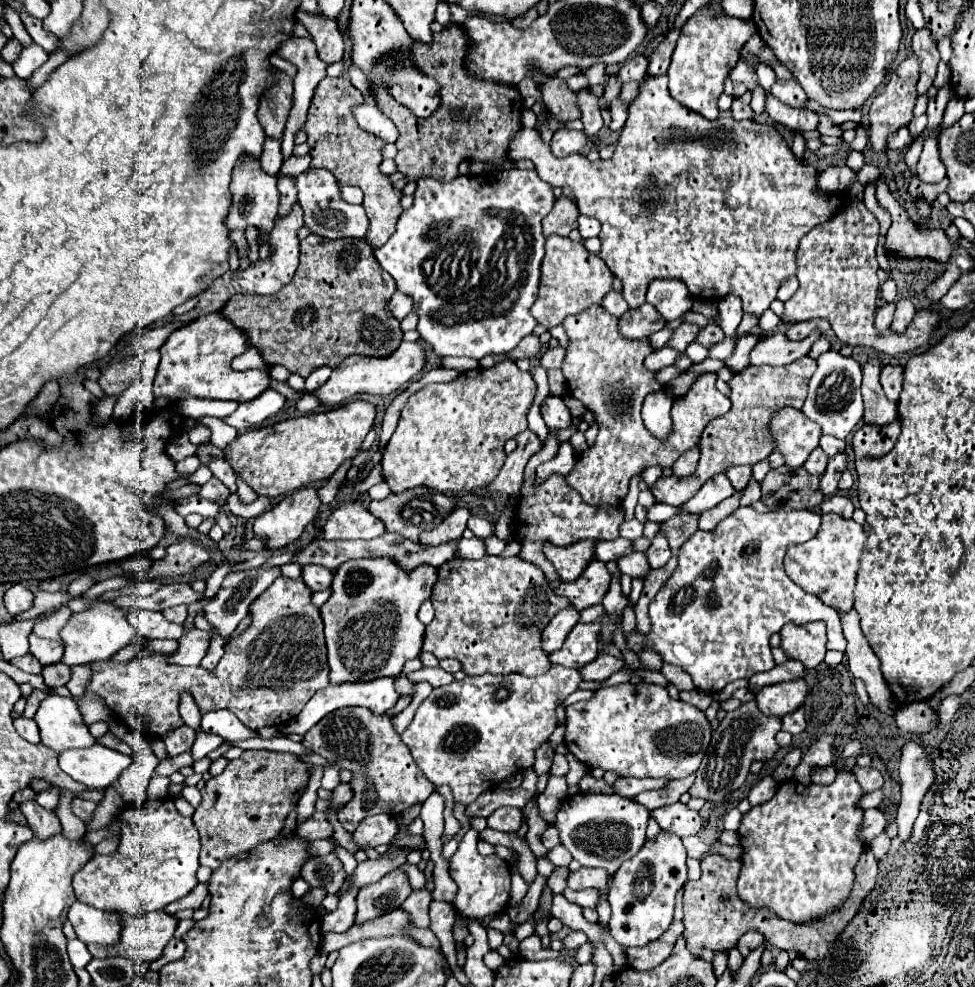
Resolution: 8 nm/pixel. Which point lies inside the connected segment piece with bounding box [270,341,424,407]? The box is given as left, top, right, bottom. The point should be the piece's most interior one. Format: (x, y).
(356, 374)

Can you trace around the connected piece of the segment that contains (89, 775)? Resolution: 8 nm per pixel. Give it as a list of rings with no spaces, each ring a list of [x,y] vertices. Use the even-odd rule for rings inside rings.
[[[100,743],[88,749],[66,749],[58,755],[60,769],[88,789],[104,791],[132,763],[132,757],[112,751]]]

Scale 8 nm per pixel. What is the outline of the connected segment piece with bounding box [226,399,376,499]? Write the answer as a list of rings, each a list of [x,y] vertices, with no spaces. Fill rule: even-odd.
[[[352,401],[338,409],[294,417],[276,425],[238,435],[226,447],[226,459],[258,493],[270,499],[326,481],[344,461],[352,459],[374,423],[376,409],[368,401]]]

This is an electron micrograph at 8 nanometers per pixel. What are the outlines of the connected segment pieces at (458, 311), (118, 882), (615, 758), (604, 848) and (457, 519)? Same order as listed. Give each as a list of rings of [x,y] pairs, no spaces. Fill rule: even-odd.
[[[490,169],[484,171],[480,175],[460,175],[458,179],[450,181],[450,183],[440,183],[436,179],[420,179],[418,181],[418,189],[414,193],[414,203],[410,209],[406,209],[396,225],[394,235],[388,239],[388,243],[384,243],[380,249],[374,249],[374,257],[378,259],[378,263],[382,265],[384,271],[388,271],[394,281],[396,281],[396,291],[408,295],[414,299],[414,311],[418,315],[418,333],[422,337],[422,341],[440,357],[444,355],[458,355],[458,357],[470,357],[480,361],[486,355],[506,355],[510,353],[526,335],[532,333],[532,329],[536,327],[536,319],[530,315],[530,309],[538,297],[538,285],[540,285],[540,265],[544,259],[544,233],[542,233],[542,219],[552,211],[554,207],[554,193],[552,187],[548,183],[544,183],[538,175],[532,175],[532,171],[522,171],[522,169],[508,169],[508,171],[500,171],[500,169]],[[446,251],[444,259],[444,295],[438,293],[434,287],[434,283],[430,283],[430,279],[426,279],[424,275],[424,261],[426,259],[438,259],[438,253]]]
[[[172,797],[126,807],[118,819],[122,823],[118,849],[112,855],[94,855],[72,879],[78,901],[96,909],[142,915],[164,909],[198,885],[200,835],[192,819],[176,811]]]
[[[644,683],[598,689],[588,701],[566,707],[564,725],[564,745],[584,765],[638,779],[684,779],[696,773],[712,737],[712,727],[700,709],[672,699],[666,687]]]
[[[578,793],[562,803],[554,827],[560,831],[560,843],[572,855],[578,855],[582,867],[600,867],[612,875],[644,845],[648,817],[650,811],[634,799],[602,793]]]
[[[458,507],[456,511],[452,511],[452,515],[448,515],[448,519],[444,519],[444,523],[440,523],[440,527],[436,527],[432,531],[424,531],[424,535],[420,537],[420,543],[422,545],[440,545],[440,543],[446,543],[452,539],[460,539],[470,515],[472,515],[470,509]]]

